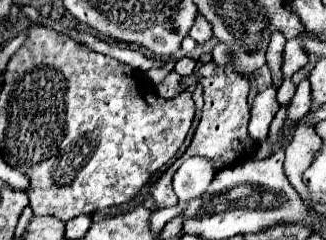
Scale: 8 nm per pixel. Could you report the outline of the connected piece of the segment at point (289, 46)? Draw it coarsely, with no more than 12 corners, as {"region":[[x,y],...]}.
{"region":[[299,39],[283,49],[283,75],[291,77],[309,61]]}

